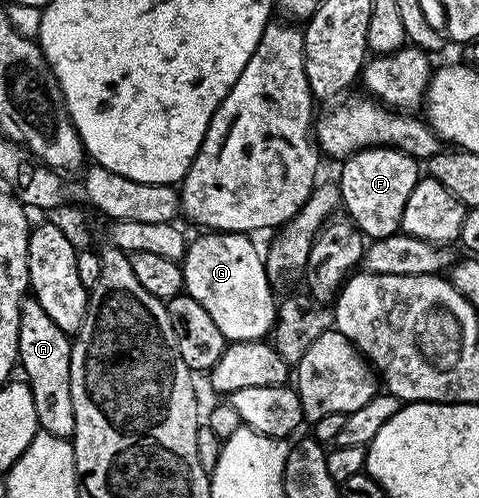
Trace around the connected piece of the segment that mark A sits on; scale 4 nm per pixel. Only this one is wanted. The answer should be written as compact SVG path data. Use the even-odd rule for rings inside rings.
M33 297L24 298L19 310L17 345L19 346L18 366L23 367L25 382L33 393L33 406L37 408L40 428L51 435L70 440L75 434L73 421L73 389L69 381L71 368L71 345L73 339L68 332L57 326L49 313Z

